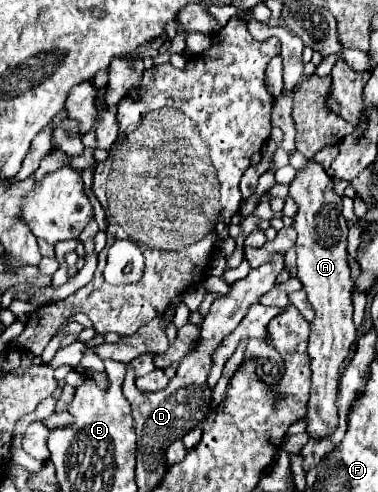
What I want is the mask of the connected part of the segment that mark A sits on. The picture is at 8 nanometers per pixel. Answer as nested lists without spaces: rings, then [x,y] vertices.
[[[307,160],[307,164],[297,170],[291,182],[291,198],[297,204],[297,214],[293,218],[293,228],[297,232],[297,278],[301,280],[307,300],[315,310],[315,320],[311,322],[309,336],[309,358],[313,370],[307,432],[313,438],[327,436],[337,424],[337,382],[339,368],[349,354],[351,344],[357,338],[357,328],[353,324],[353,302],[351,302],[351,274],[347,266],[347,220],[341,216],[341,196],[333,190],[333,180],[325,172],[323,164],[317,160]]]

